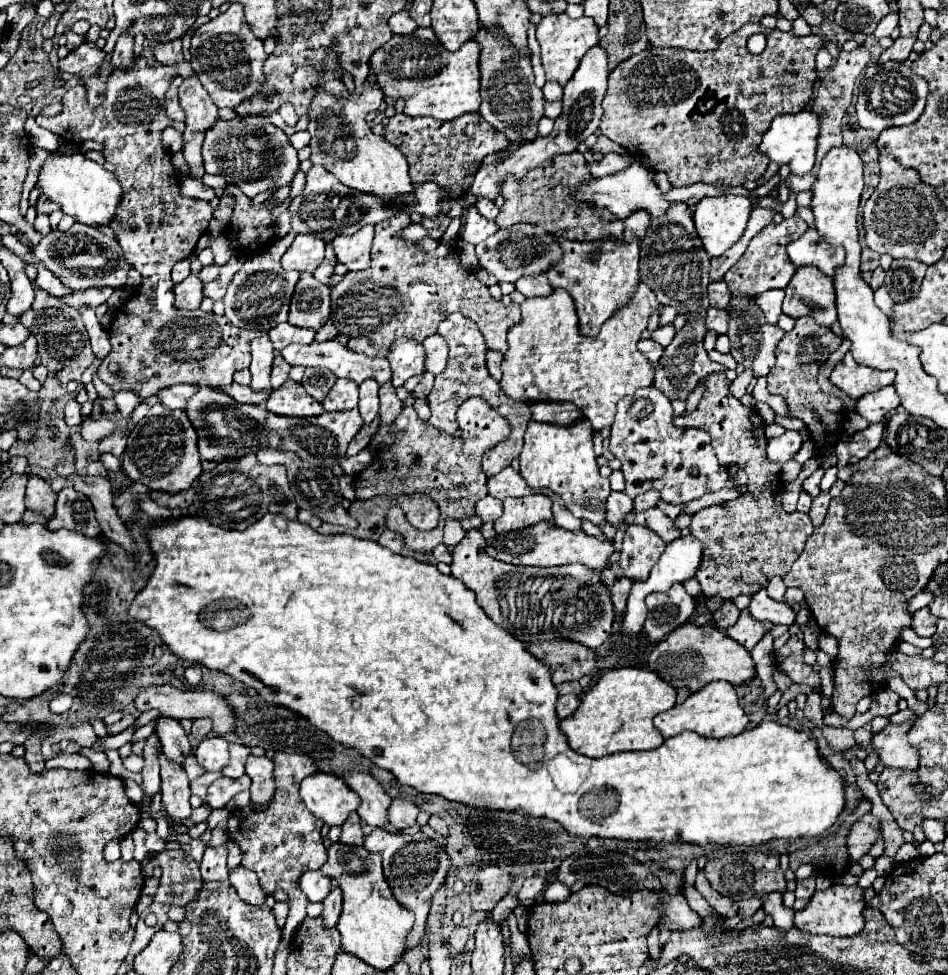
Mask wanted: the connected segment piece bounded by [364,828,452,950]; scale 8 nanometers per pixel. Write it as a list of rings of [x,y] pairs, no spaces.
[[[374,828],[372,834],[366,838],[364,848],[368,852],[376,852],[382,856],[384,864],[384,876],[400,904],[404,904],[408,910],[416,914],[416,926],[412,928],[412,934],[408,934],[408,950],[416,948],[424,938],[424,924],[426,916],[430,912],[430,900],[434,892],[442,886],[452,862],[442,844],[428,838],[426,834],[392,834],[384,828]]]

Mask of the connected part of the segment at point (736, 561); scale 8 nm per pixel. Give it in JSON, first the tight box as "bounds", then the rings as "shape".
{"bounds":[671,372,814,600],"shape":[[[724,372],[708,374],[698,382],[698,386],[702,384],[704,394],[694,412],[684,414],[686,401],[671,401],[673,423],[679,427],[708,430],[712,434],[720,462],[724,466],[738,466],[748,474],[748,492],[732,502],[702,508],[694,514],[690,524],[690,532],[696,534],[700,542],[704,542],[704,558],[696,574],[704,596],[720,596],[730,600],[740,594],[756,594],[758,590],[766,588],[774,576],[786,576],[794,560],[802,554],[814,526],[808,514],[788,514],[782,508],[782,468],[780,464],[766,458],[764,420],[758,416],[758,412],[754,408],[742,406],[742,402],[730,394],[730,382]]]}

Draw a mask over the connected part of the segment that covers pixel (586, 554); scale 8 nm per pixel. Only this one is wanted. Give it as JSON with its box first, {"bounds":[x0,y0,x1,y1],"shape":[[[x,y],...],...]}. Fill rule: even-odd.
{"bounds":[484,522,612,572],"shape":[[[540,522],[536,526],[530,526],[528,530],[518,530],[512,534],[496,534],[494,538],[486,540],[484,552],[496,560],[508,562],[508,564],[522,564],[522,566],[558,566],[558,564],[572,564],[572,562],[584,562],[586,566],[592,566],[594,570],[604,572],[606,564],[610,564],[612,554],[612,540],[598,540],[588,536],[586,532],[568,532],[564,528],[548,526],[548,522]]]}

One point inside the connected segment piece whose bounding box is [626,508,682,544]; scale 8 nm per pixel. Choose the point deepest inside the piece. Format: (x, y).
(655, 519)

